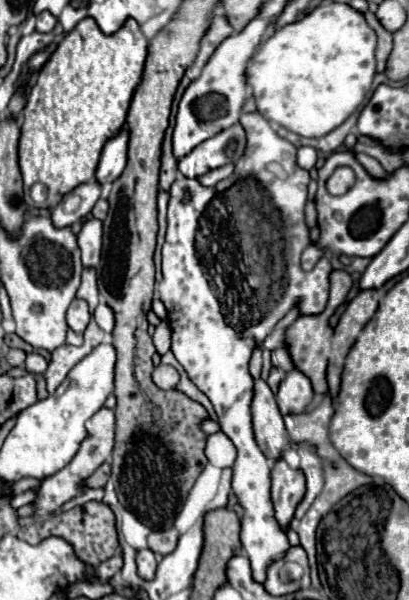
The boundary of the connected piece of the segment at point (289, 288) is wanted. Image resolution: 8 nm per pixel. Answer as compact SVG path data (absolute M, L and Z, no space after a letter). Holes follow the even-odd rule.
M244 113L240 123L246 129L248 145L238 161L240 179L236 183L220 189L220 185L204 187L198 179L180 177L170 187L168 231L162 247L162 283L158 285L158 293L160 301L168 309L174 357L184 367L190 381L210 399L220 429L238 451L232 467L232 491L244 509L240 539L244 553L252 563L254 581L264 583L268 567L288 553L290 543L286 533L282 533L274 521L274 507L270 501L270 463L262 455L252 433L250 405L254 399L254 379L248 375L248 361L252 351L264 343L264 339L290 309L298 307L302 315L320 315L324 311L332 265L330 261L318 261L308 273L300 267L300 255L310 243L310 229L304 217L310 173L296 163L296 147L278 137L270 121L260 113ZM184 189L188 189L192 195L190 203L182 203ZM230 221L262 221L262 225L230 225ZM274 253L290 253L290 257L274 257Z

